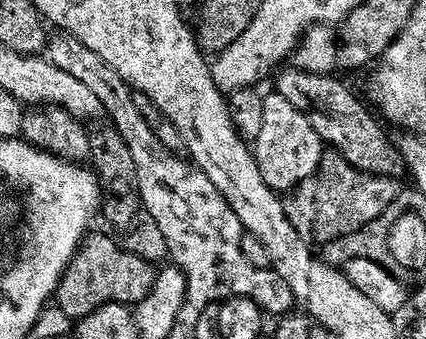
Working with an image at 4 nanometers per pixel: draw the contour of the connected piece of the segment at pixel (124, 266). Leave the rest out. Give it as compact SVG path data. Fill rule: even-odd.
M88 233L80 242L71 263L59 278L53 295L54 305L59 306L67 317L78 320L110 302L134 304L141 301L153 288L157 270L150 262L133 260L118 241L107 234Z

